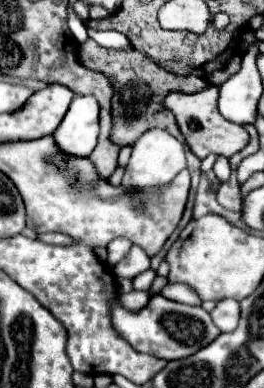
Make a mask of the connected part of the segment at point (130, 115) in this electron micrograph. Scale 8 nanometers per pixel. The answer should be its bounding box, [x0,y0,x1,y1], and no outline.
[80,39,208,145]

